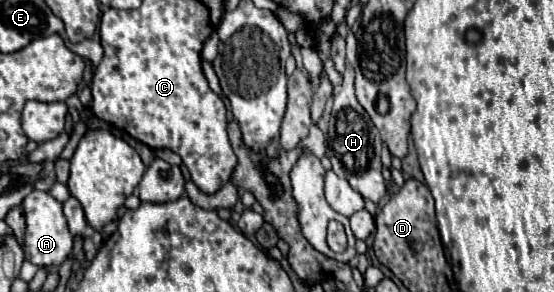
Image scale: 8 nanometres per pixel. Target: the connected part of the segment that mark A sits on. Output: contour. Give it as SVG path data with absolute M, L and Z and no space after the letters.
M33 191L23 205L25 217L27 217L27 231L25 231L25 257L39 265L61 265L71 249L73 249L73 235L69 233L67 219L63 215L63 205L53 199L47 191Z

